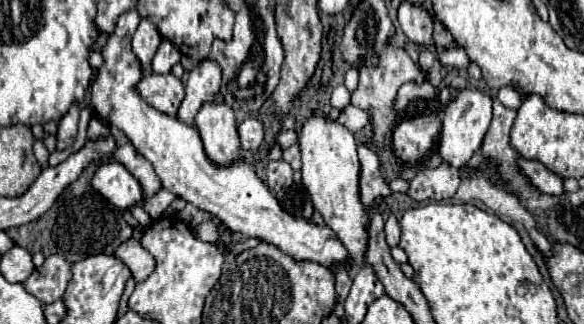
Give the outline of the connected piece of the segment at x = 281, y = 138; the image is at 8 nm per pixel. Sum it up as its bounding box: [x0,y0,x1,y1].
[276,131,298,149]

